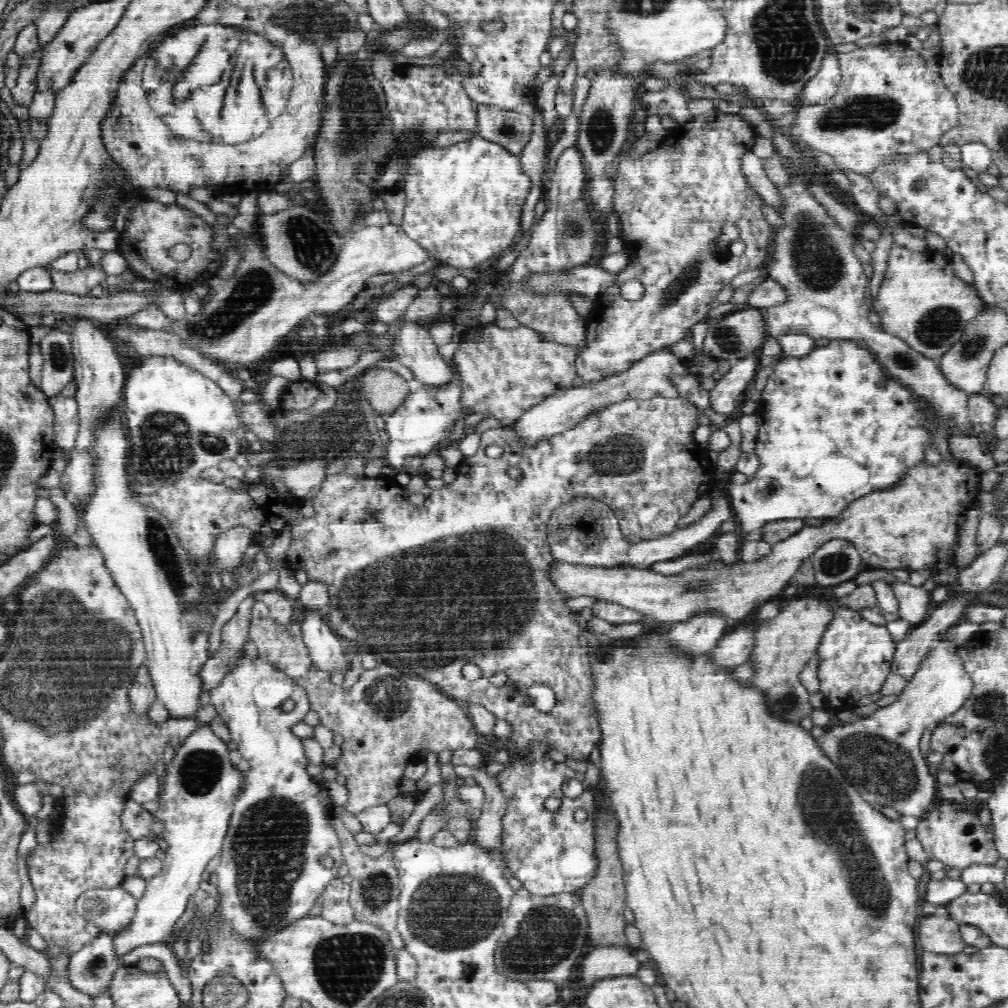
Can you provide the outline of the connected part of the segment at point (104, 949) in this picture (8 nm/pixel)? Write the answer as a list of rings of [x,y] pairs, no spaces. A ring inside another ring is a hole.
[[[100,932],[91,942],[70,956],[68,981],[88,996],[110,994],[111,982],[122,966],[115,953],[114,936]]]

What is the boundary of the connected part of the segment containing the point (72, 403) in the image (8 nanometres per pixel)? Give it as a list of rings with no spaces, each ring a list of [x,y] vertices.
[[[58,394],[49,397],[49,403],[54,411],[54,443],[63,450],[74,448],[79,428],[78,401]]]

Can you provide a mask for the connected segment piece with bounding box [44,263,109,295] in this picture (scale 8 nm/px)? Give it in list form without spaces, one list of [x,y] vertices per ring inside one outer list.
[[[100,263],[73,272],[50,271],[47,268],[52,268],[51,264],[44,268],[52,275],[54,290],[77,295],[87,295],[95,286],[104,285],[106,276],[109,275]]]

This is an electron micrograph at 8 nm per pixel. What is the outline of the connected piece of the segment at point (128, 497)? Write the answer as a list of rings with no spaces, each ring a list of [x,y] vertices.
[[[120,404],[114,414],[114,422],[98,428],[98,442],[93,451],[98,460],[99,478],[97,490],[93,492],[93,500],[86,511],[85,522],[91,541],[97,544],[102,551],[106,568],[112,573],[112,577],[121,592],[125,594],[126,601],[133,606],[137,623],[141,628],[142,638],[147,654],[146,667],[149,670],[155,694],[162,700],[169,711],[169,716],[189,716],[196,718],[200,710],[200,696],[202,684],[201,668],[208,660],[208,634],[212,628],[215,616],[207,612],[209,599],[213,599],[206,586],[201,585],[196,573],[191,569],[192,563],[185,548],[179,544],[171,525],[167,523],[162,514],[154,508],[143,507],[139,503],[138,495],[130,490],[130,478],[126,472],[126,427],[120,417],[122,411]]]

